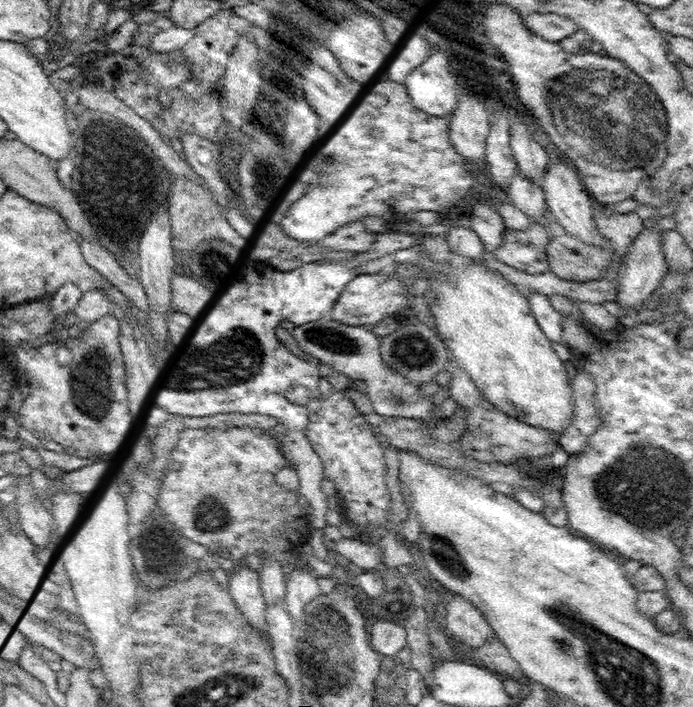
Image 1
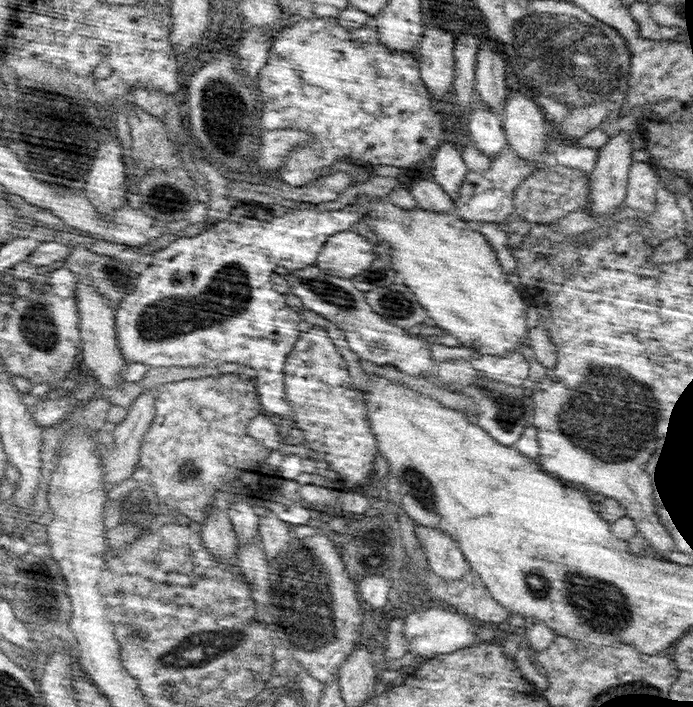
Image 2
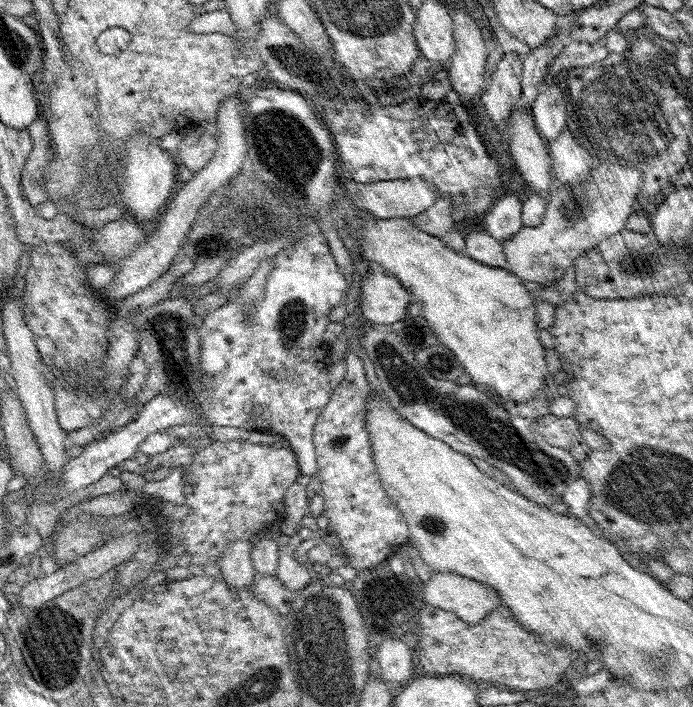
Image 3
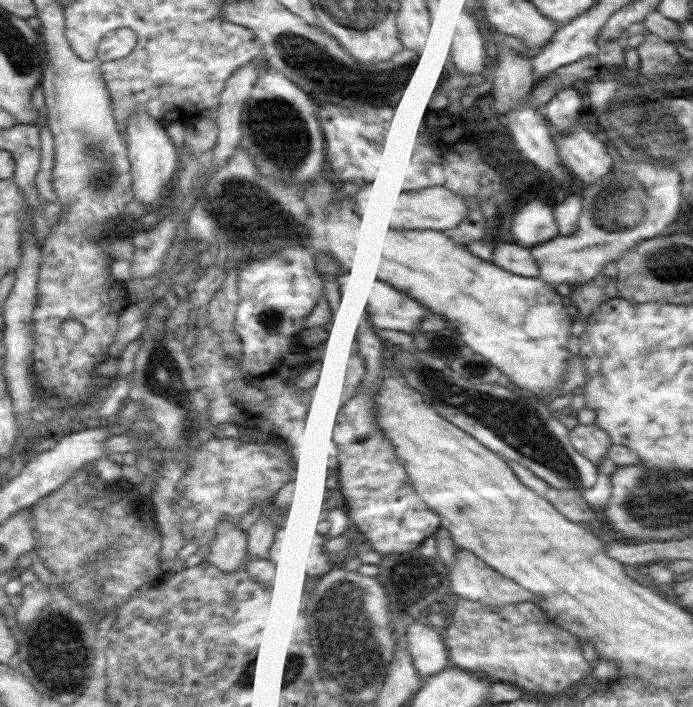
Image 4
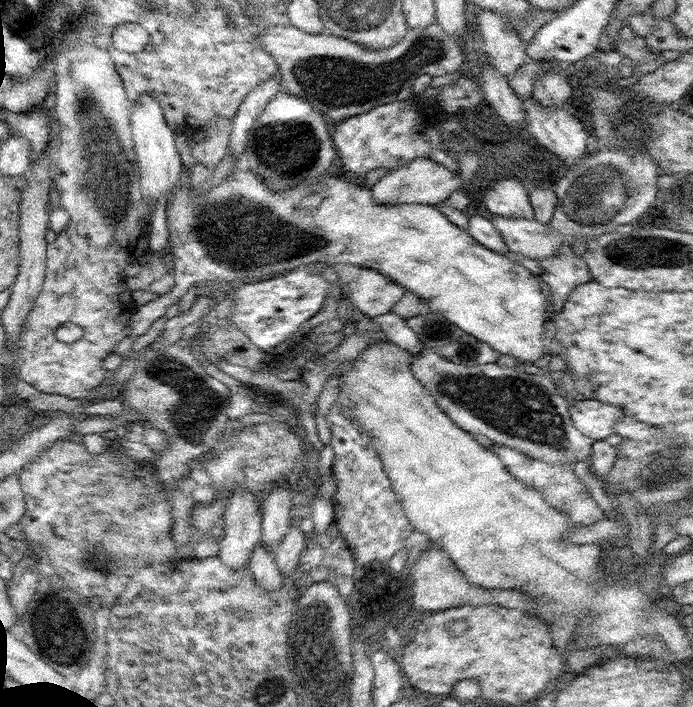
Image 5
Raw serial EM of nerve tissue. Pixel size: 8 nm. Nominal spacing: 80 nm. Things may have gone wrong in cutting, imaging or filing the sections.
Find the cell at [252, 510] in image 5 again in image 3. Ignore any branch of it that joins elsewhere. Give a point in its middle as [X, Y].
[236, 567]

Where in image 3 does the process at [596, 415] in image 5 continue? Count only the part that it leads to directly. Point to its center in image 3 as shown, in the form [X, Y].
[562, 433]

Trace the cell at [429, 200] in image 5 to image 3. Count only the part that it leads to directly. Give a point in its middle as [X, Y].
[403, 198]

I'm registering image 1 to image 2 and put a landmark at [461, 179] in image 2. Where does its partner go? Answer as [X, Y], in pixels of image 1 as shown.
[496, 226]

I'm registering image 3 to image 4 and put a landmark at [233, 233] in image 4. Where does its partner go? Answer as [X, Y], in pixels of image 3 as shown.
[255, 232]

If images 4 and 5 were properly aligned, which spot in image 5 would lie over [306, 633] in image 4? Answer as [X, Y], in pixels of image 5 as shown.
[281, 660]

